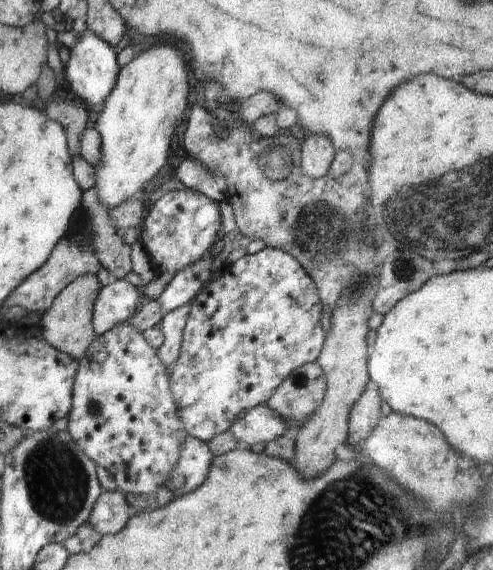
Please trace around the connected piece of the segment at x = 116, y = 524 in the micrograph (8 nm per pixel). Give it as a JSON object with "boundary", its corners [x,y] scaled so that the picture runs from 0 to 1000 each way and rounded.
{"boundary":[[[243,860],[213,861],[191,881],[178,916],[199,937],[229,939],[243,933],[274,902],[252,865]]]}

